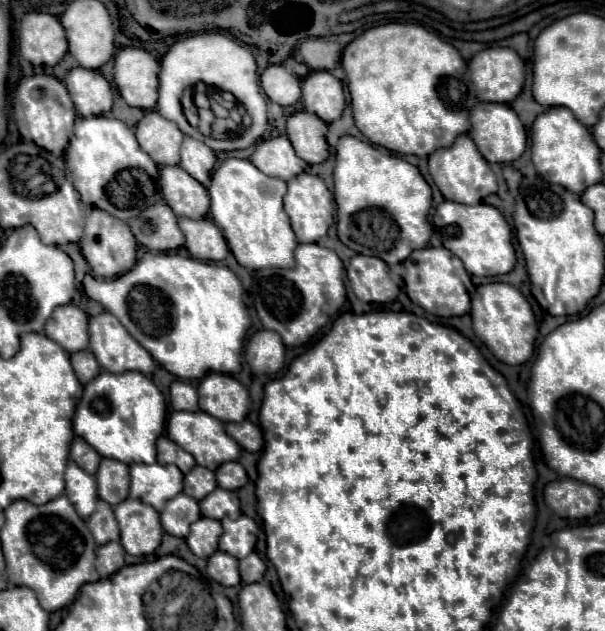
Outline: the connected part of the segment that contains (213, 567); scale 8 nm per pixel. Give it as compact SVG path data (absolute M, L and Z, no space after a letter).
M214 552L208 558L208 576L222 586L236 586L240 584L240 574L238 574L238 560L226 552Z

